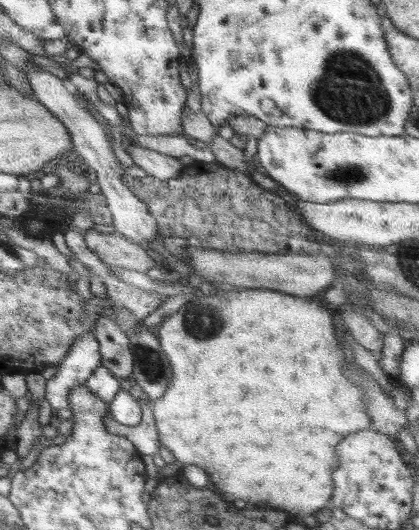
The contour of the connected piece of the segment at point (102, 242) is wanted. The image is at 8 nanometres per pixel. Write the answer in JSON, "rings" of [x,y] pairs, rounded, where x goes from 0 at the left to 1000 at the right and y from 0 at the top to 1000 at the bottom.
{"rings":[[[215,432],[198,445],[203,462],[253,500],[348,513],[372,502],[372,492],[339,466],[308,455],[286,440],[248,442]]]}

